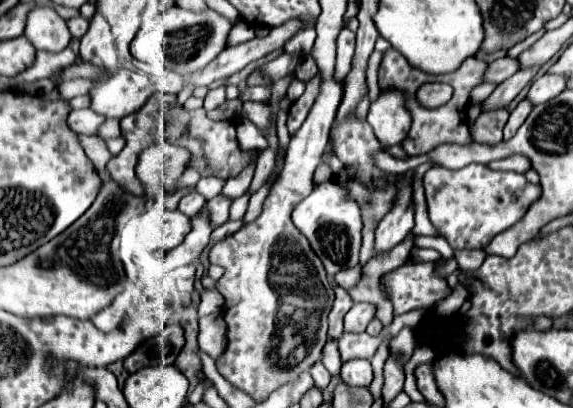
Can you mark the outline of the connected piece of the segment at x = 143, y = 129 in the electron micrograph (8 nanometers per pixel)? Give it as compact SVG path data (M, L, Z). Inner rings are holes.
M153 94L147 104L143 108L139 108L137 112L121 118L121 136L125 138L125 148L113 156L107 164L109 174L113 176L113 180L119 180L119 184L123 184L127 190L137 190L137 196L143 196L143 184L139 184L139 178L135 174L135 166L139 160L139 152L143 152L143 148L151 146L157 140L165 140L167 144L179 144L179 146L187 146L187 150L191 152L191 160L187 164L187 168L195 168L199 170L201 176L215 176L221 180L229 180L241 174L241 170L245 170L257 156L255 150L241 150L239 142L237 142L237 124L231 120L211 120L205 108L197 108L197 110L185 110L183 104L177 104L177 96L175 94Z

